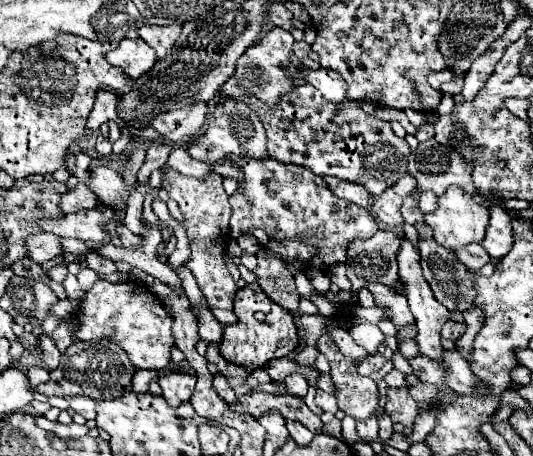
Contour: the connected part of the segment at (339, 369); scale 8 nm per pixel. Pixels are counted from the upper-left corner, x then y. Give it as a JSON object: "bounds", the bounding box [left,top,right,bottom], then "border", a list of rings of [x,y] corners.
{"bounds":[316,333,378,419],"border":[[[330,333],[320,335],[316,347],[330,361],[330,375],[334,381],[338,407],[354,419],[368,419],[370,415],[374,415],[378,409],[378,387],[370,377],[358,373],[360,359],[342,355]]]}

